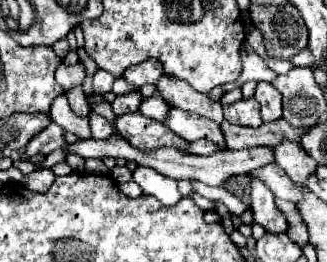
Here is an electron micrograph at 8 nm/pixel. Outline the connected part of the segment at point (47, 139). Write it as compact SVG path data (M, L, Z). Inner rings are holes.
M50 122L50 126L46 130L42 130L40 134L36 134L32 138L32 142L26 146L26 154L34 156L34 154L50 154L54 150L62 150L62 146L66 146L66 138L64 138L66 130L62 130L62 126L58 126L56 122Z

